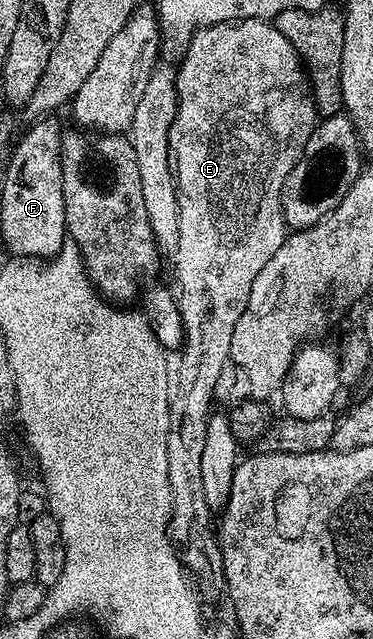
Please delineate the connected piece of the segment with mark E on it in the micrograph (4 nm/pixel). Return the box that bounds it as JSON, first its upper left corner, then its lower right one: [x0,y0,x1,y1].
[167,19,317,585]

